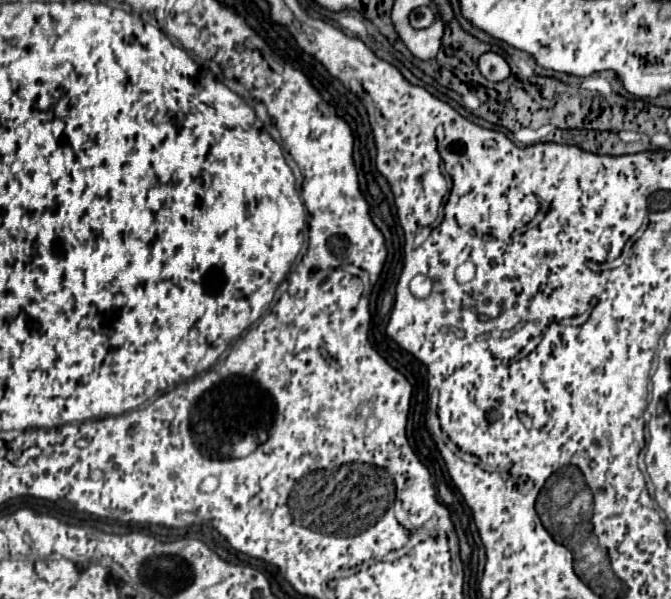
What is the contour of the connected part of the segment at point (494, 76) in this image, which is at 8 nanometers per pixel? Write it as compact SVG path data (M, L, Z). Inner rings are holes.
M487 52L487 54L483 54L483 56L479 58L479 70L481 70L481 74L483 74L487 80L491 80L491 82L507 80L507 78L511 76L509 64L507 64L501 56L497 56L497 54L493 54L493 52Z

